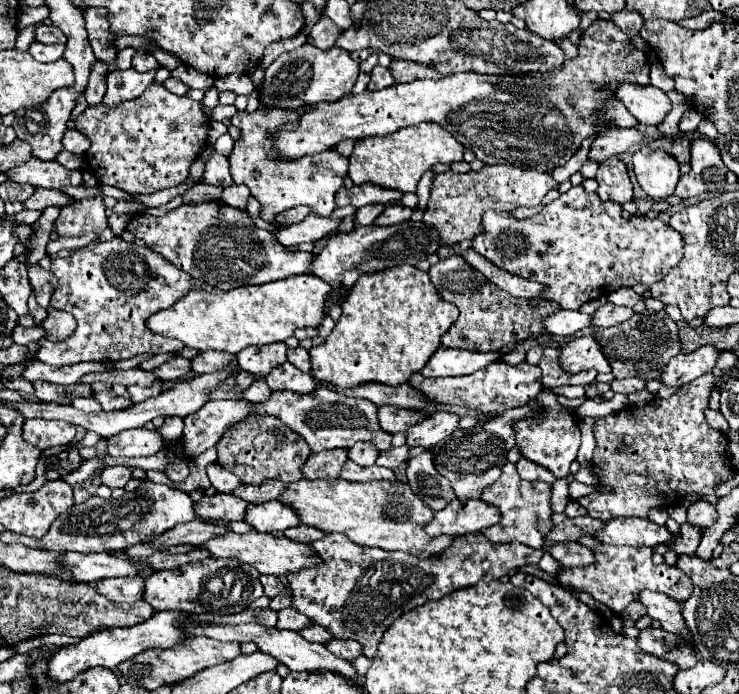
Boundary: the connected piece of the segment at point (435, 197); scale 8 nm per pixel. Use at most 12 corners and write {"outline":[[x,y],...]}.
{"outline":[[484,165],[434,177],[422,221],[448,245],[484,211],[536,207],[550,173]]}

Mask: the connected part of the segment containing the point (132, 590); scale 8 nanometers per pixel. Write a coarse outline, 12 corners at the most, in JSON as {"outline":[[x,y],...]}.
{"outline":[[144,577],[96,583],[114,603],[134,603],[144,595]]}

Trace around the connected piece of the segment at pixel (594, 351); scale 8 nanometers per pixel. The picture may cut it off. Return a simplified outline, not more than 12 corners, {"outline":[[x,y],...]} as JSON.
{"outline":[[596,337],[568,341],[560,367],[568,373],[612,371]]}

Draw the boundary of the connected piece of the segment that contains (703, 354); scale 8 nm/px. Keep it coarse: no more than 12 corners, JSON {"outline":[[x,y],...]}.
{"outline":[[712,345],[680,353],[666,365],[664,385],[682,387],[712,373],[722,351]]}

